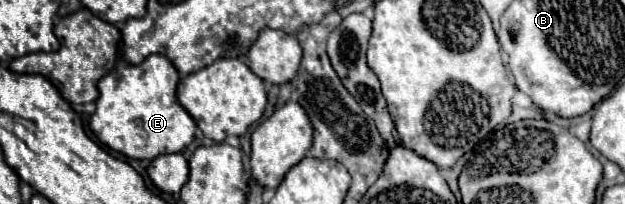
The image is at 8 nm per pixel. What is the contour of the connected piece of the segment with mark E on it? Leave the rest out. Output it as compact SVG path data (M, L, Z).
M150 55L140 65L110 71L100 79L96 111L90 129L112 151L132 159L156 159L164 153L180 153L194 141L196 123L176 99L178 69L164 55Z

